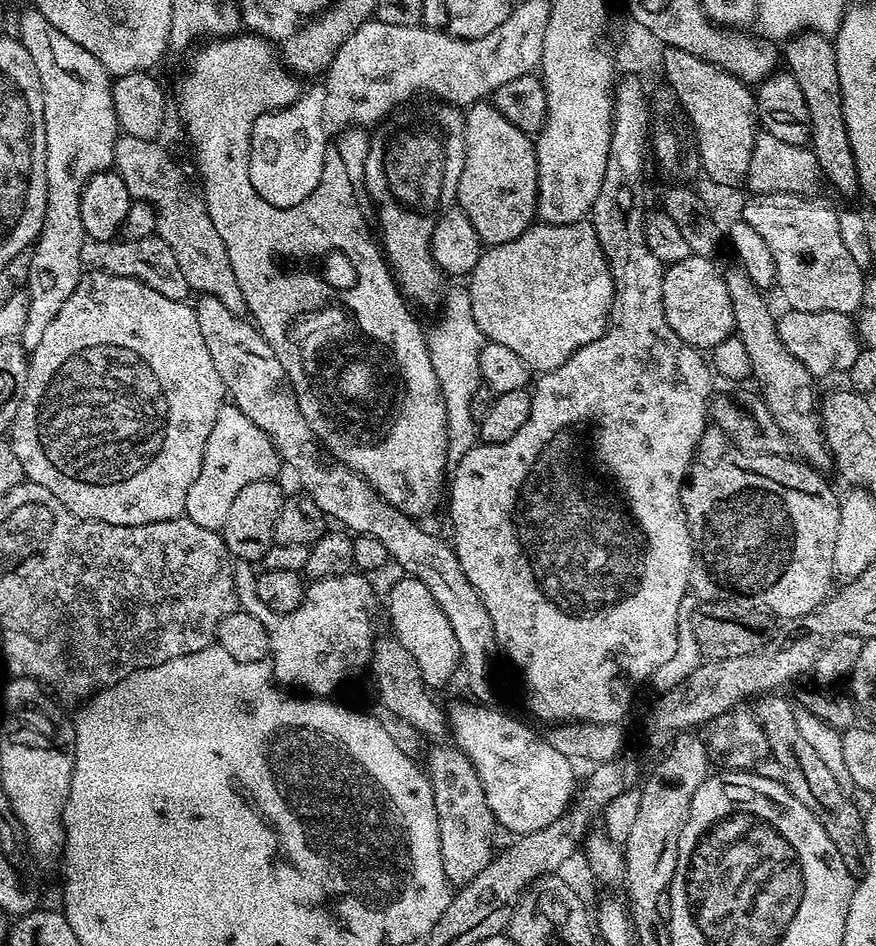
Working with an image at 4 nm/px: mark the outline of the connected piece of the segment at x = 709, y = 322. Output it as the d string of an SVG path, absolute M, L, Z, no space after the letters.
M695 254L682 262L669 264L664 270L662 302L666 310L666 322L694 349L710 350L728 336L733 335L734 306L730 306L730 290L726 290L724 272L716 269L715 259Z

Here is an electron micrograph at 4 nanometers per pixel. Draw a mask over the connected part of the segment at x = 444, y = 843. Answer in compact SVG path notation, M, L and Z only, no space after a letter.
M432 748L428 752L426 775L432 783L434 810L438 814L438 842L442 850L442 866L448 875L449 885L469 884L475 876L482 874L492 861L492 811L486 802L482 782L470 762L459 748Z

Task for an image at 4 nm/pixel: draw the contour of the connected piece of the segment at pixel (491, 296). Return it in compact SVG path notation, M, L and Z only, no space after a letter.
M587 219L576 220L573 224L546 224L540 222L535 226L529 226L523 234L518 238L514 238L508 244L497 244L489 247L481 255L475 270L471 272L471 280L470 291L472 293L474 322L478 324L484 337L491 343L501 344L510 350L514 350L514 354L518 354L518 358L522 358L522 362L526 362L533 373L553 372L558 366L562 366L562 362L566 362L574 353L582 350L582 346L600 339L608 328L608 318L612 314L612 299L614 298L612 275L608 269L606 258L602 254L602 246L598 242L598 234Z

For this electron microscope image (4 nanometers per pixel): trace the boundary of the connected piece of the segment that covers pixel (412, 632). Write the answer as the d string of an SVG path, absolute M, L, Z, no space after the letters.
M407 574L388 592L388 616L392 619L395 639L399 640L406 650L418 662L422 678L429 689L437 690L461 667L460 647L454 636L454 630L438 602L421 580Z

